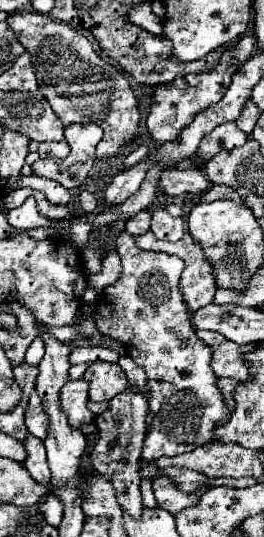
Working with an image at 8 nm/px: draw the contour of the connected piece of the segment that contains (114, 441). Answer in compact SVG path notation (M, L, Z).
M127 387L123 389L117 397L109 401L109 409L99 413L95 417L97 429L99 429L99 439L95 449L91 451L91 465L101 477L109 477L115 491L119 505L125 513L129 513L135 521L141 519L143 503L141 503L141 493L139 493L139 471L141 471L141 449L143 449L143 439L145 439L145 419L149 413L149 403L147 397L137 389L137 387Z

